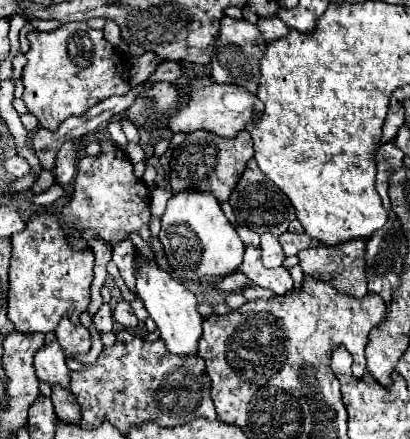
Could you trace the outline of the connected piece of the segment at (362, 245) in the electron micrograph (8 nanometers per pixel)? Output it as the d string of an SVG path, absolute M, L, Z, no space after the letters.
M348 240L346 244L338 244L338 248L326 248L326 246L316 246L316 248L306 248L298 254L300 266L306 276L318 276L324 282L330 282L334 288L340 292L346 292L350 296L364 296L366 290L366 240Z

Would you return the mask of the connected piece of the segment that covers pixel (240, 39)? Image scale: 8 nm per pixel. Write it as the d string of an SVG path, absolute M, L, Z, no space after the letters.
M224 16L220 38L214 46L214 56L212 56L212 78L218 84L236 84L254 94L258 88L258 76L260 76L258 64L264 52L266 52L266 40L258 32L256 24L250 24L244 18L236 20L236 18Z

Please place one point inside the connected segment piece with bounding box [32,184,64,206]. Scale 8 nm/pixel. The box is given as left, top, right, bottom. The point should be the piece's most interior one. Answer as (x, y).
(48, 197)

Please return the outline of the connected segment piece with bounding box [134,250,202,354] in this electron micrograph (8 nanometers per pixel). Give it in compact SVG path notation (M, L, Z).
M134 250L134 272L136 272L136 292L142 298L148 314L154 318L160 330L160 338L166 342L168 352L172 354L194 354L198 350L198 340L202 336L202 316L196 310L196 296L176 278L172 278L166 270L158 266L158 262L142 262L138 250Z

